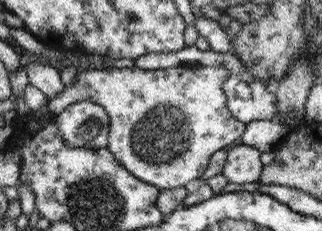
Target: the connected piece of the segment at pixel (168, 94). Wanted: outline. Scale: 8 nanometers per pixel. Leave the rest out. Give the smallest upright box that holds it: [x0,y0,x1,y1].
[46,64,246,191]

